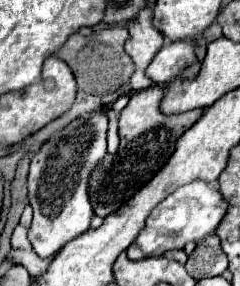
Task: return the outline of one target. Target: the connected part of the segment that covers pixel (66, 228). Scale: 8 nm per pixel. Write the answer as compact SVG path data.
M95 111L89 117L75 119L65 129L53 133L51 139L33 157L29 169L29 203L33 207L29 241L39 257L53 257L67 241L89 229L93 207L89 203L87 185L91 171L107 153L105 137L107 115L103 111Z

